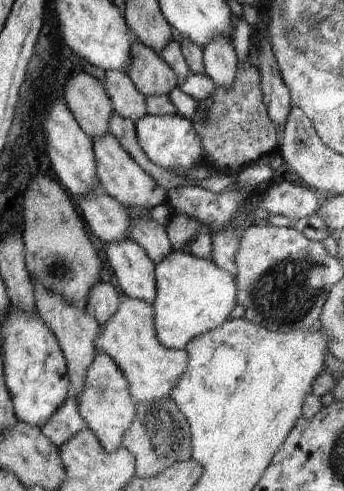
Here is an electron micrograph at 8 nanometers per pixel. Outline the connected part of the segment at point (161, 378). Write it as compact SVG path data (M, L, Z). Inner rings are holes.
M122 295L116 313L106 323L99 324L99 328L101 331L95 337L94 345L121 369L135 401L149 404L154 400L171 399L173 387L187 368L188 354L184 350L168 349L158 341L153 307L148 302Z

